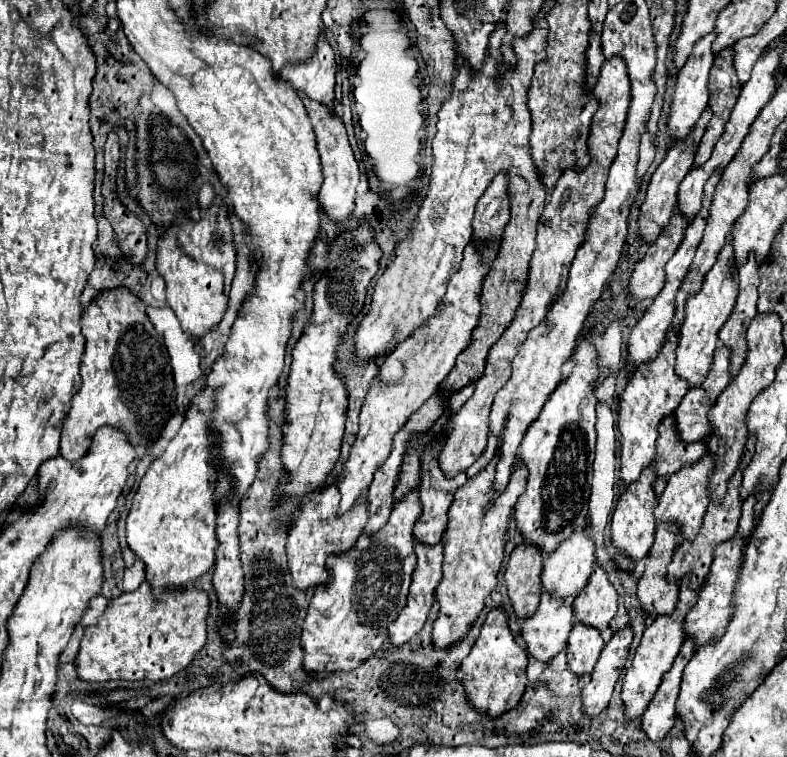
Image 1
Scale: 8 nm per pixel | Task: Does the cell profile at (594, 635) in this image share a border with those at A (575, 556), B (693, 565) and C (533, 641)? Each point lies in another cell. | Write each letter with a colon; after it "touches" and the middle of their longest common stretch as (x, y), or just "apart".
A: apart
B: apart
C: touches (569, 633)

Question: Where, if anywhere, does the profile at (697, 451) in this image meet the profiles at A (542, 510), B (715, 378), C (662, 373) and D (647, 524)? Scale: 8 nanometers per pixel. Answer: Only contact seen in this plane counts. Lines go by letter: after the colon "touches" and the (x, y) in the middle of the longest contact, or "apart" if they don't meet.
A: apart
B: touches (680, 436)
C: touches (657, 435)
D: touches (655, 479)

